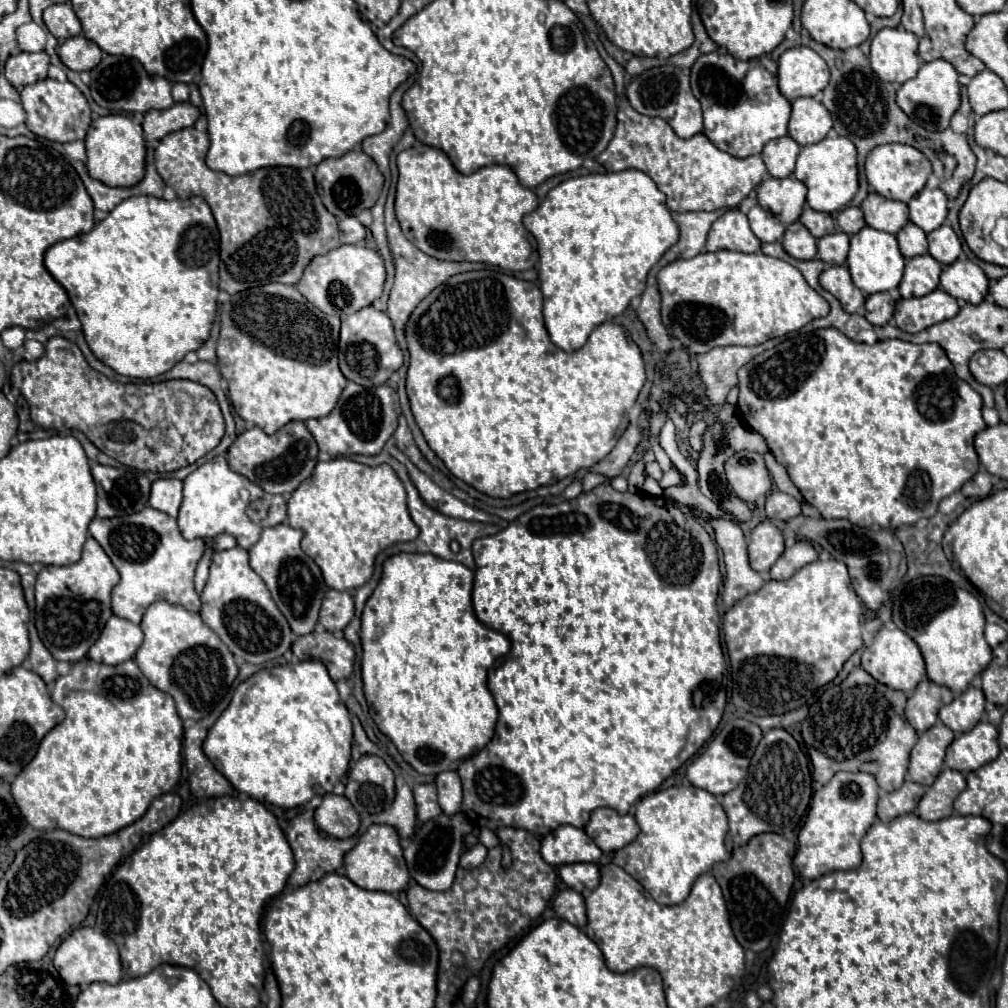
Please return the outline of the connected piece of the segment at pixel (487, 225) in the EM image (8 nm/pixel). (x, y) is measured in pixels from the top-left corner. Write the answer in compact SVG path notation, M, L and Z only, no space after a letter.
M420 141L398 155L398 185L396 185L396 217L402 233L422 253L438 261L476 261L498 265L508 271L526 271L536 265L530 261L534 245L530 233L522 225L522 217L538 207L538 197L532 189L518 183L516 173L506 165L482 167L472 175L462 175L438 147Z

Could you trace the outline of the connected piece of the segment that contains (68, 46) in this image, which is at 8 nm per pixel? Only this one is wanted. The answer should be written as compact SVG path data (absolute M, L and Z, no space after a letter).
M76 35L60 45L60 59L72 71L92 71L102 59L102 49L84 35Z

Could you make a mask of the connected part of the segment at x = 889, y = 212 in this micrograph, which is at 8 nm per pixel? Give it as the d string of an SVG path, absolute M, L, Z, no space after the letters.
M870 193L864 199L862 211L866 217L866 225L878 231L896 235L908 223L908 205L902 201L886 199L878 193Z

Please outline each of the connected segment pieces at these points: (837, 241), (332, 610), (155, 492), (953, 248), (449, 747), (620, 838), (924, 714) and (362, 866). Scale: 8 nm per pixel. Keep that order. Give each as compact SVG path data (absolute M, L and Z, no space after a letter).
M832 233L818 239L818 257L828 265L844 265L848 257L848 235Z
M330 589L320 609L320 625L326 631L342 631L354 617L354 599L348 591Z
M158 479L152 483L150 507L168 513L170 517L178 517L178 509L182 503L182 481L178 479Z
M942 225L938 227L934 233L928 235L928 243L930 243L930 255L944 263L944 265L950 265L958 259L958 255L962 253L960 249L960 239L958 235L954 233L954 229L950 225Z
M400 553L400 555L390 557L384 563L384 575L382 575L378 587L374 589L372 597L366 601L366 607L362 613L362 631L360 631L362 651L364 651L362 653L362 681L364 681L366 701L374 709L374 713L370 713L370 715L374 719L374 723L378 725L378 729L398 747L400 755L418 773L424 773L424 775L438 775L442 771L456 769L456 765L460 761L464 761L466 757L472 757L474 753L478 753L478 749L484 749L486 743L490 741L490 737L494 735L494 725L498 719L498 707L494 703L492 693L488 691L486 675L488 675L488 669L492 667L492 663L510 651L510 641L502 633L498 633L498 631L494 631L494 629L490 629L478 621L474 607L472 607L472 583L474 583L474 573L462 563L446 561L446 559L434 557L432 553L424 553L424 555Z
M596 809L584 831L604 853L614 853L638 837L638 823L632 815L620 815L614 809Z
M922 679L916 691L908 697L906 719L918 731L924 733L938 721L938 709L952 701L952 691L948 687L936 685L930 679Z
M372 825L356 843L352 851L344 857L344 869L346 877L356 883L362 889L370 891L386 891L386 893L398 893L408 885L408 869L406 861L402 857L402 847L398 843L398 833L390 825Z

